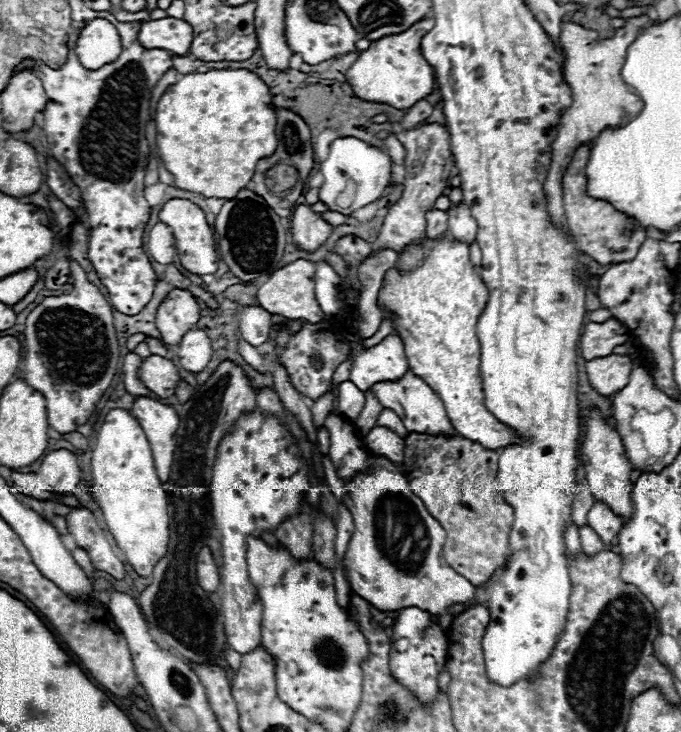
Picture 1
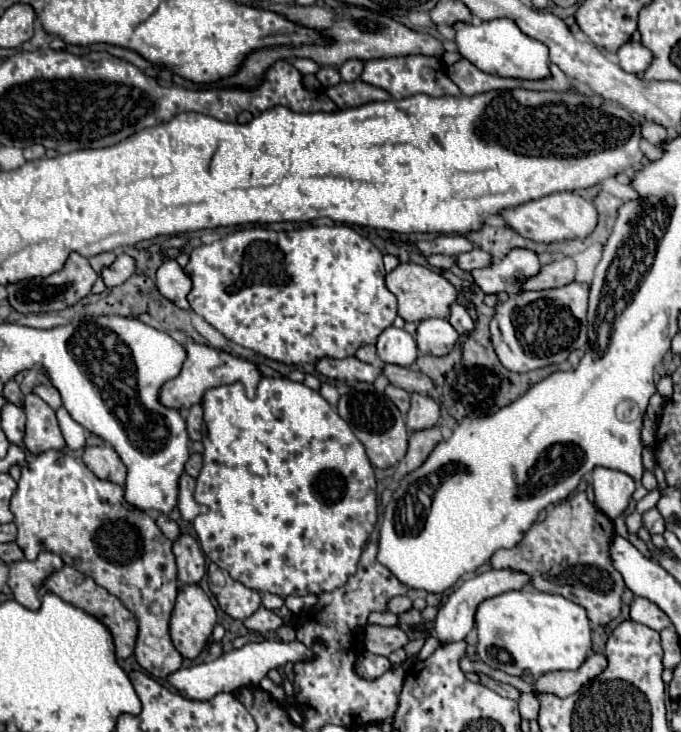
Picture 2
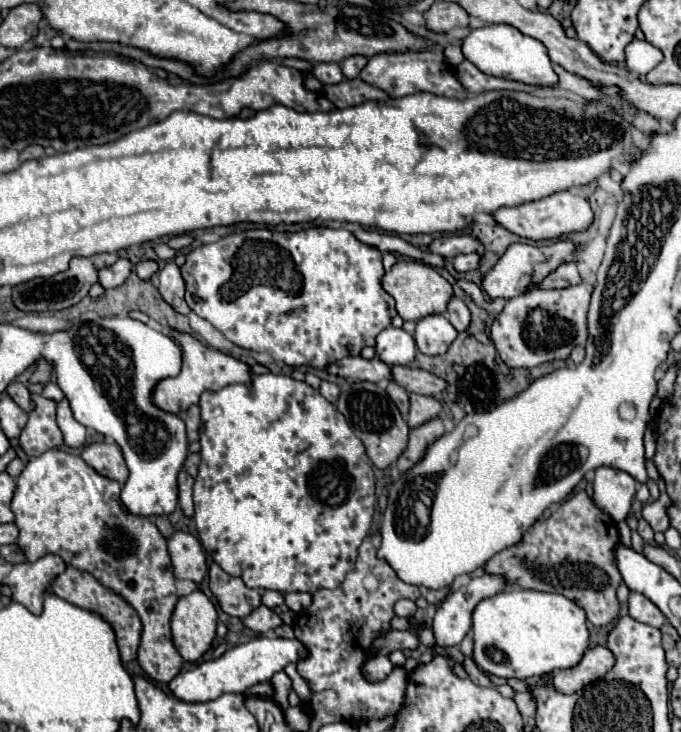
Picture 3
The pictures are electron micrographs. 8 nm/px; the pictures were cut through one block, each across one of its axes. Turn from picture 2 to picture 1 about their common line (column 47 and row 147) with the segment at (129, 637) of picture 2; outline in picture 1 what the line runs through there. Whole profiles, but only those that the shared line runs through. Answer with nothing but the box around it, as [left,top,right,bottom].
[562,144,646,266]

